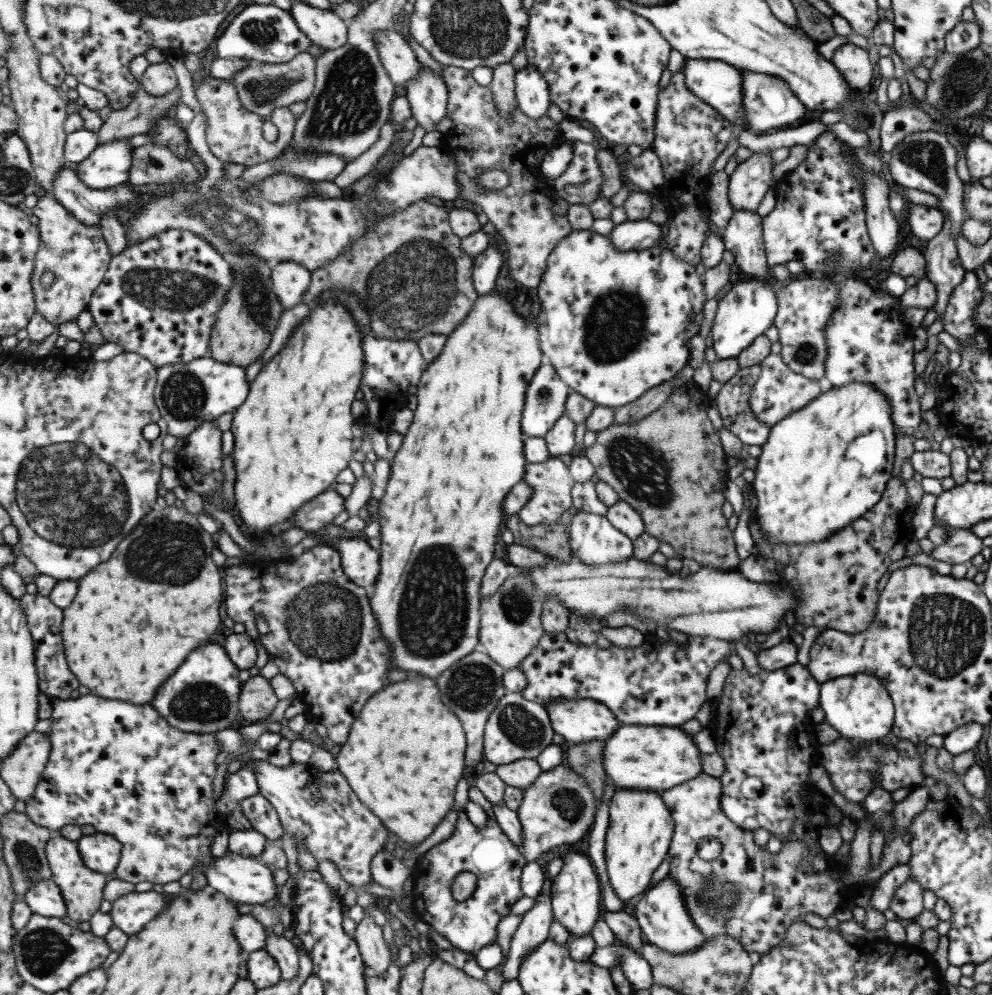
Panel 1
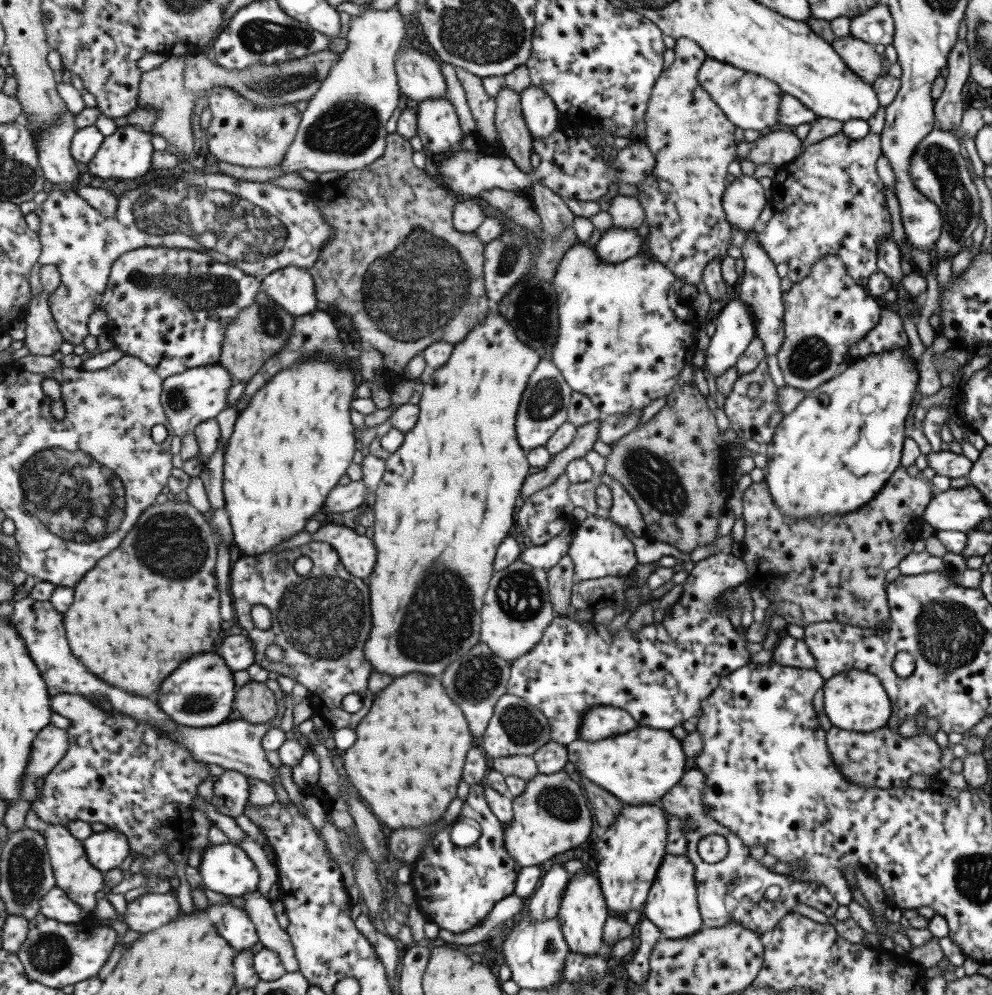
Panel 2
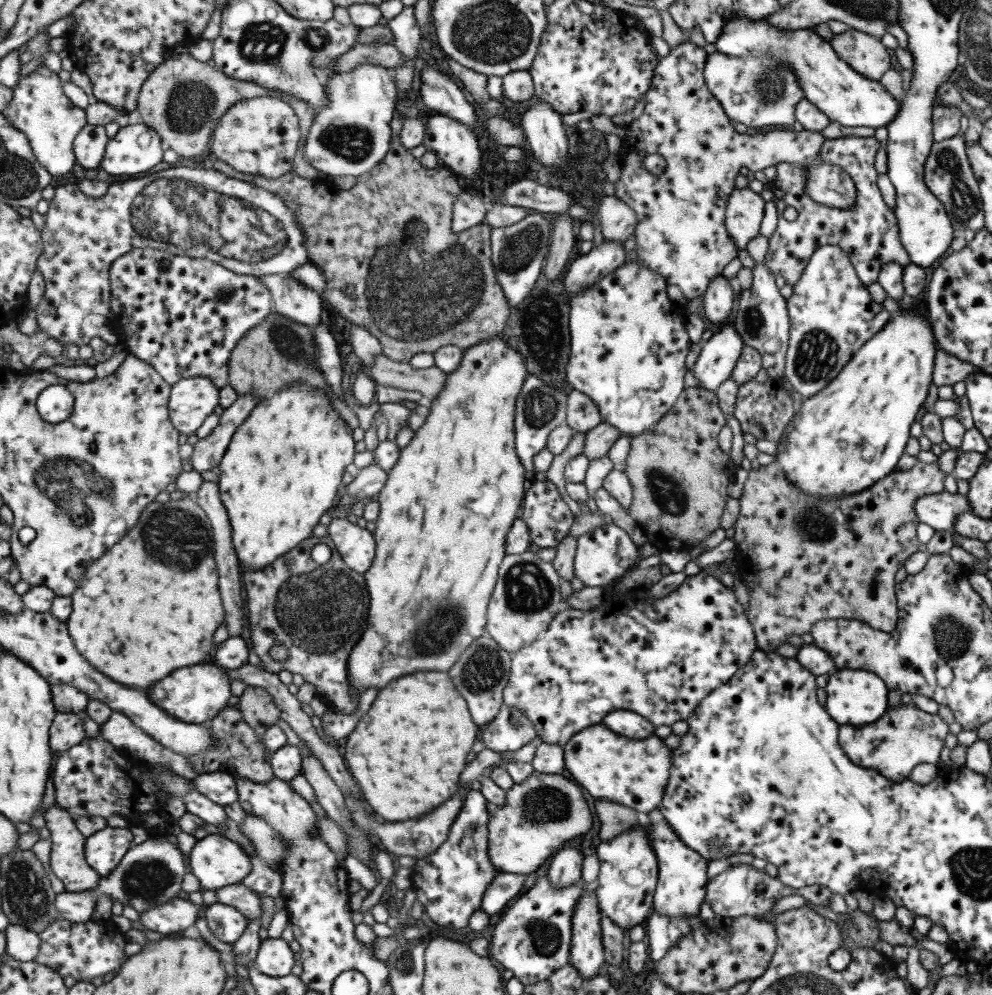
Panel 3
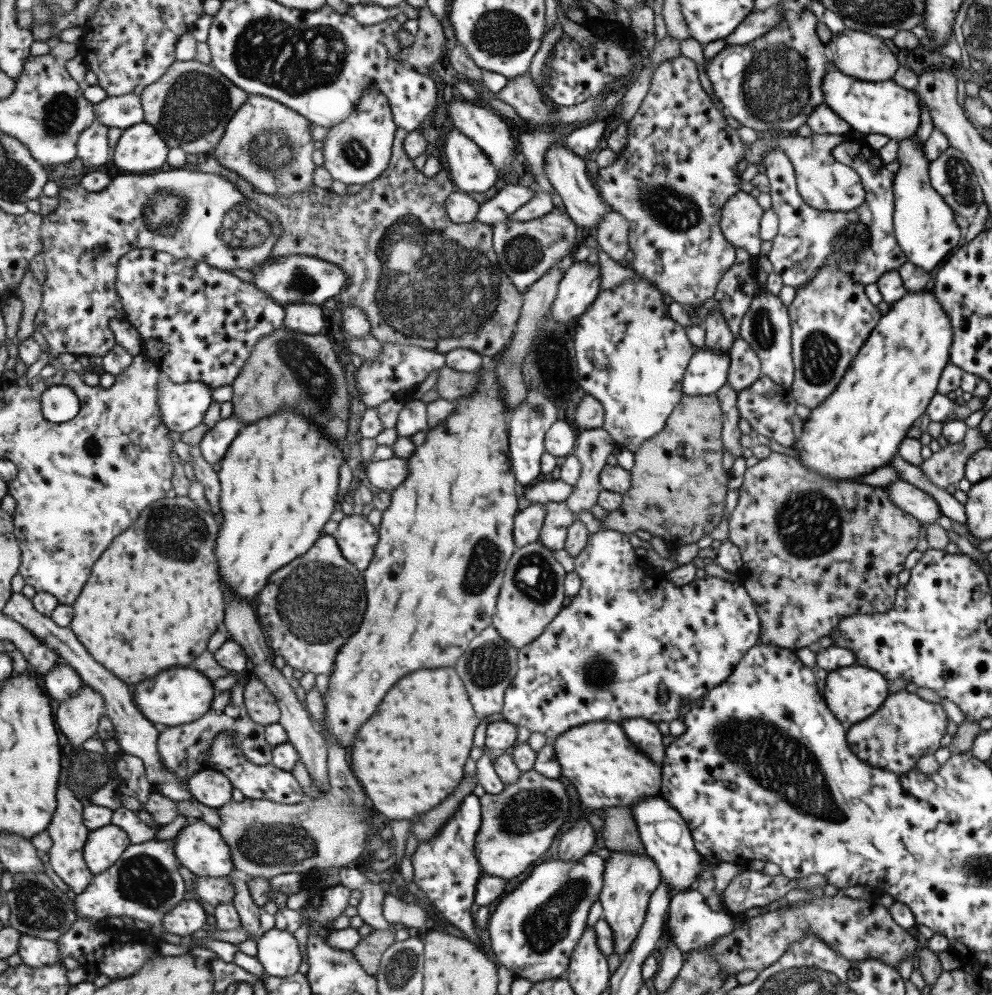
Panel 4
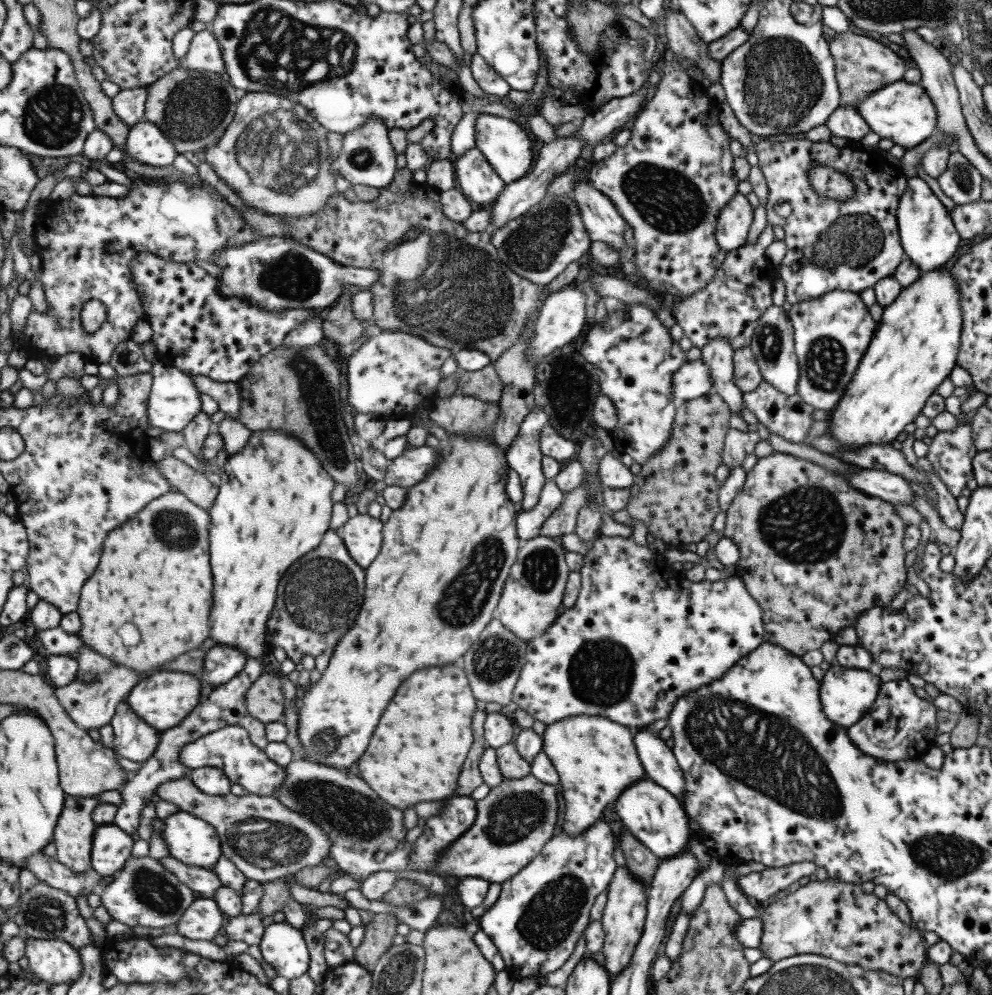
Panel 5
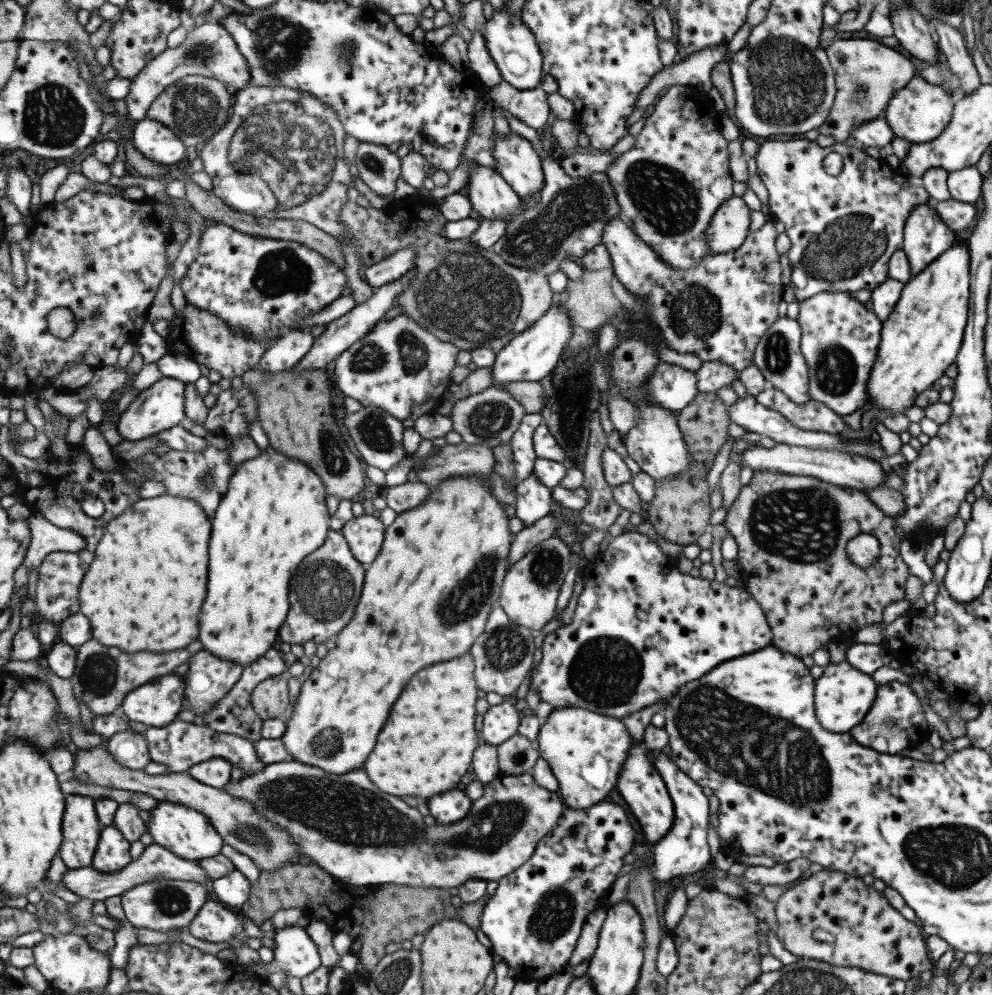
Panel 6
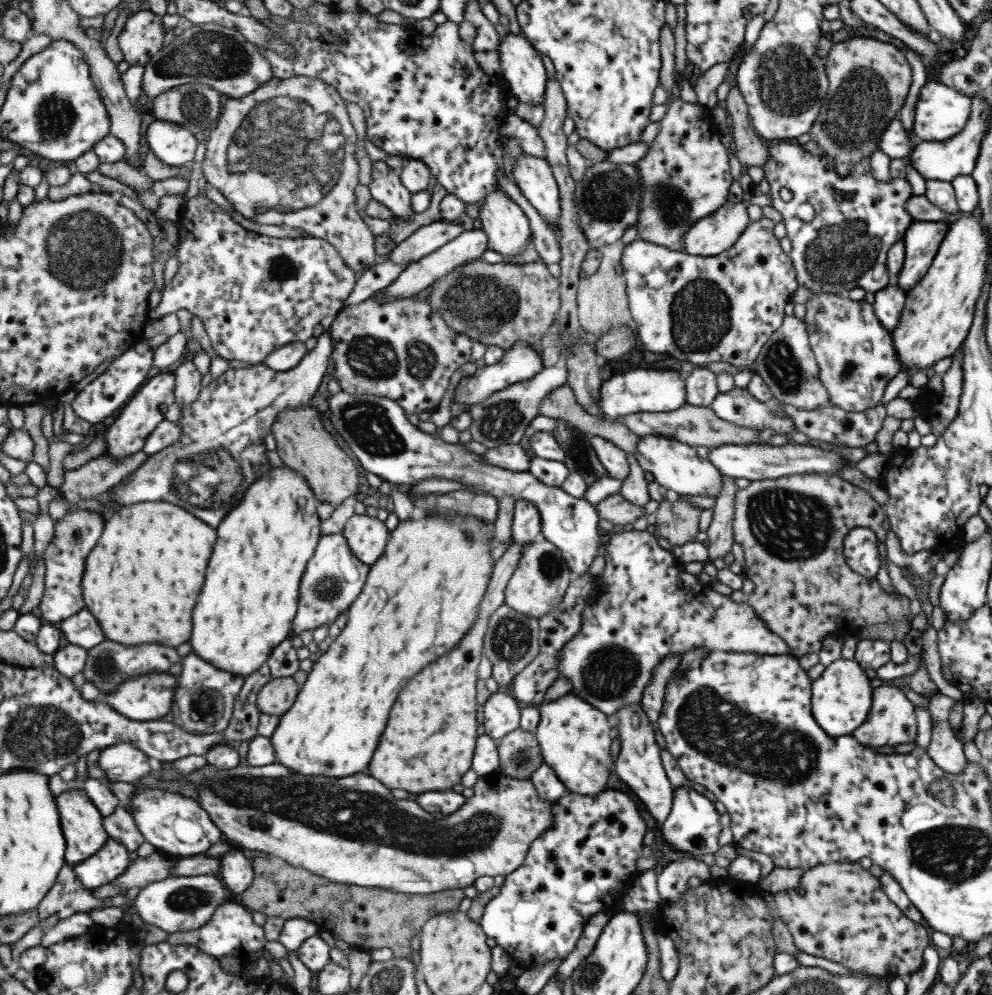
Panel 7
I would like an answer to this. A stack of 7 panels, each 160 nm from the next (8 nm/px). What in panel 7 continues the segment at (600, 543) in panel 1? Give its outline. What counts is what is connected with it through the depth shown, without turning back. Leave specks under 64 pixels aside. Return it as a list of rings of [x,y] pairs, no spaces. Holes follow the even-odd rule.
[[[646,530],[637,531],[621,531],[620,533],[610,533],[606,539],[603,549],[604,566],[601,576],[597,576],[596,585],[597,594],[590,595],[581,613],[581,626],[579,630],[569,639],[569,642],[564,646],[562,653],[558,656],[558,671],[563,679],[568,679],[571,684],[569,694],[577,696],[588,702],[589,705],[597,708],[603,714],[613,716],[617,711],[621,711],[625,705],[631,705],[633,702],[640,702],[643,694],[643,689],[647,686],[647,682],[651,680],[651,672],[653,668],[659,664],[659,661],[669,654],[680,654],[681,656],[689,652],[692,648],[704,648],[707,653],[715,652],[716,650],[724,650],[725,652],[749,652],[755,654],[770,654],[770,655],[787,655],[788,648],[776,634],[773,634],[765,623],[753,612],[753,609],[745,602],[737,603],[731,601],[727,595],[723,595],[713,591],[709,584],[701,583],[697,576],[687,574],[683,571],[683,564],[676,559],[663,546],[657,545],[656,537],[649,534]]]

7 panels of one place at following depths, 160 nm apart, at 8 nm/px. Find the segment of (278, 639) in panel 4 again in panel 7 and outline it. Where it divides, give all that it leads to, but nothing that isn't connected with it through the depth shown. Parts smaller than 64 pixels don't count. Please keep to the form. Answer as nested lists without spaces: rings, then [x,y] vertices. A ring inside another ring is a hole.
[[[343,533],[322,536],[300,586],[300,604],[296,620],[293,621],[292,636],[333,624],[341,614],[347,614],[363,592],[371,569],[353,552]]]

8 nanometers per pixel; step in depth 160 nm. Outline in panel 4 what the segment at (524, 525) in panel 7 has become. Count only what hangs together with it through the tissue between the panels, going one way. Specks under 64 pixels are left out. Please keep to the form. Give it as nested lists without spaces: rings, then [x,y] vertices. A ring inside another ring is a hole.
[[[530,388],[527,398],[514,408],[510,422],[510,450],[512,465],[521,485],[530,487],[540,483],[542,478],[542,456],[546,453],[548,430],[560,420],[560,410],[553,399],[546,397],[539,389]]]

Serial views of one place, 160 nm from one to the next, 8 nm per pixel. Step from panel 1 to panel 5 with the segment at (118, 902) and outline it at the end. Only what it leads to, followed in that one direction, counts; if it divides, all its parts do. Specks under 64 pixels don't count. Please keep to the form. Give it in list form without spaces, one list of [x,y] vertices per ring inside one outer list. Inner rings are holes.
[[[197,898],[176,924],[178,934],[191,940],[213,940],[226,924],[227,916],[215,899]]]

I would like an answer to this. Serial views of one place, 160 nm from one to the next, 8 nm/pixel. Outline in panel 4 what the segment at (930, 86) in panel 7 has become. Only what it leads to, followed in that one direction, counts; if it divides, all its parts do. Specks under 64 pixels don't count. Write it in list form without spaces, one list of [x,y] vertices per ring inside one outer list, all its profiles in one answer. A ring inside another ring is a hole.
[[[837,67],[825,69],[820,89],[823,104],[844,120],[855,135],[882,134],[899,140],[915,133],[919,126],[918,97],[911,89],[901,88],[892,80],[869,82],[845,76]]]

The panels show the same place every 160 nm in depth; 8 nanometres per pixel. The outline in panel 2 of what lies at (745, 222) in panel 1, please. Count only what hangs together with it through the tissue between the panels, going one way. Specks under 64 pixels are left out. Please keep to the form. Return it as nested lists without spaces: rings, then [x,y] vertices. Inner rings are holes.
[[[757,230],[744,232],[745,242],[741,246],[741,258],[745,263],[741,282],[738,284],[741,302],[744,302],[754,318],[753,336],[761,340],[765,355],[776,355],[781,348],[783,333],[783,307],[781,302],[780,279],[777,277],[775,265],[769,260],[769,255],[757,242]]]

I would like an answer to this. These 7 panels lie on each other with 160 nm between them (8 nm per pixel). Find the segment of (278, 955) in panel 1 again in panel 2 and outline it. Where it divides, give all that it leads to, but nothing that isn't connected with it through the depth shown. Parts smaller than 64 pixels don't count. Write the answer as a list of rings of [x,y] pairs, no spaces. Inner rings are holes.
[[[257,890],[241,897],[245,900],[243,909],[249,913],[256,924],[263,948],[270,948],[279,954],[289,973],[299,971],[300,963],[296,958],[295,945],[286,929],[279,926],[271,901]]]

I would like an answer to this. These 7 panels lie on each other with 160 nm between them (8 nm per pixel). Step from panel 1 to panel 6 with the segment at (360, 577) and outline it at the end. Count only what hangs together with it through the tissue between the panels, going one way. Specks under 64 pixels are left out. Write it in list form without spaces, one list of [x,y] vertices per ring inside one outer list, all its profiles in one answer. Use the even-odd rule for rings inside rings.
[[[363,514],[351,519],[343,527],[342,533],[348,538],[349,546],[357,560],[368,566],[380,556],[387,527],[379,517]]]

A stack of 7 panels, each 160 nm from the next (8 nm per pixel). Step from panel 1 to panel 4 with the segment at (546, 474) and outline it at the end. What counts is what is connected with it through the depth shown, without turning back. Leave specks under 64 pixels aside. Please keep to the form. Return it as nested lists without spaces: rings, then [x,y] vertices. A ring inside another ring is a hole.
[[[549,501],[545,504],[545,522],[540,534],[540,541],[552,550],[563,550],[568,537],[569,526],[577,518],[569,510],[566,501]]]

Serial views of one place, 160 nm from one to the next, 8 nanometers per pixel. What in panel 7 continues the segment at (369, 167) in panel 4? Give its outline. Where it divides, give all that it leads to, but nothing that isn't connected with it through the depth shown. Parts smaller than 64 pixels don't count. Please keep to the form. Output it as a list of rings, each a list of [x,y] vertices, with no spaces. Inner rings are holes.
[[[373,161],[373,182],[370,191],[373,199],[384,204],[395,219],[413,220],[413,193],[404,185],[402,178],[397,175],[385,161]]]

